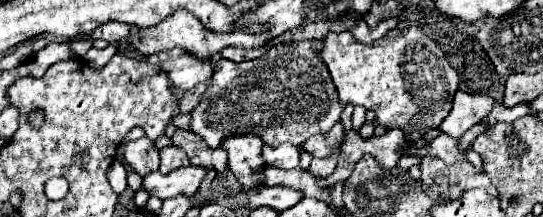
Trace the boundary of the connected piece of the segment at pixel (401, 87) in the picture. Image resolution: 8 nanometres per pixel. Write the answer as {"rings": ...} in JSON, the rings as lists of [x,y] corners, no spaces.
{"rings":[[[410,20],[400,22],[384,38],[372,44],[360,44],[350,32],[330,32],[324,38],[324,50],[320,52],[320,58],[326,62],[344,106],[352,104],[374,110],[378,126],[400,128],[412,142],[422,138],[430,128],[438,128],[442,124],[442,120],[452,110],[452,98],[460,84],[460,74],[450,66],[442,48],[422,30],[418,22]]]}

